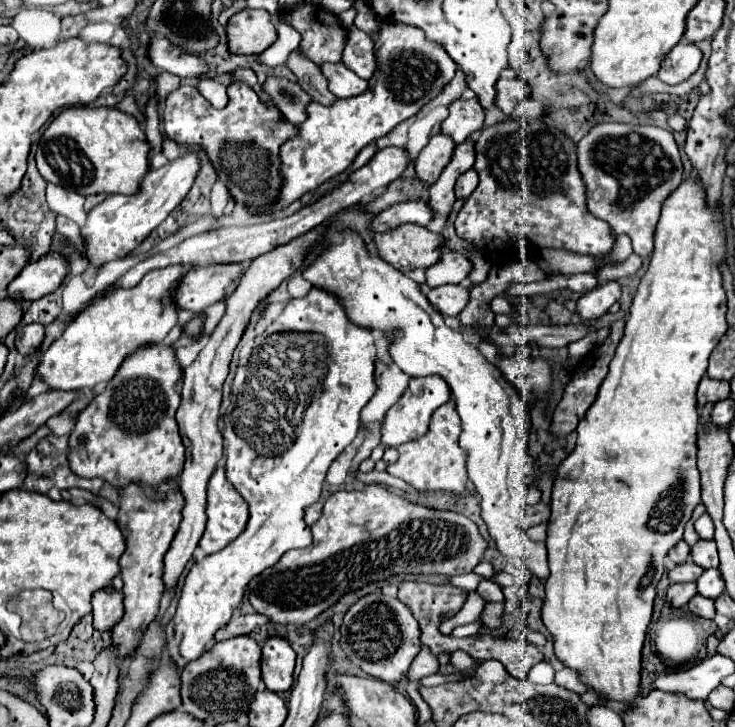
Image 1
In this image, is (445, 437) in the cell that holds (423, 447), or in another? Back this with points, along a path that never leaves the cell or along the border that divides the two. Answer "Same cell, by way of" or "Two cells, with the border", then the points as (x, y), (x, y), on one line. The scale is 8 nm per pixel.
Same cell, by way of (430, 450)

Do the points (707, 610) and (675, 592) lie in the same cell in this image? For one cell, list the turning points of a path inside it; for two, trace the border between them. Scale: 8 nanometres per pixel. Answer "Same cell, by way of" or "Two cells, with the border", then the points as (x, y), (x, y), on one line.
Two cells, with the border (685, 609), (688, 602), (699, 593)

